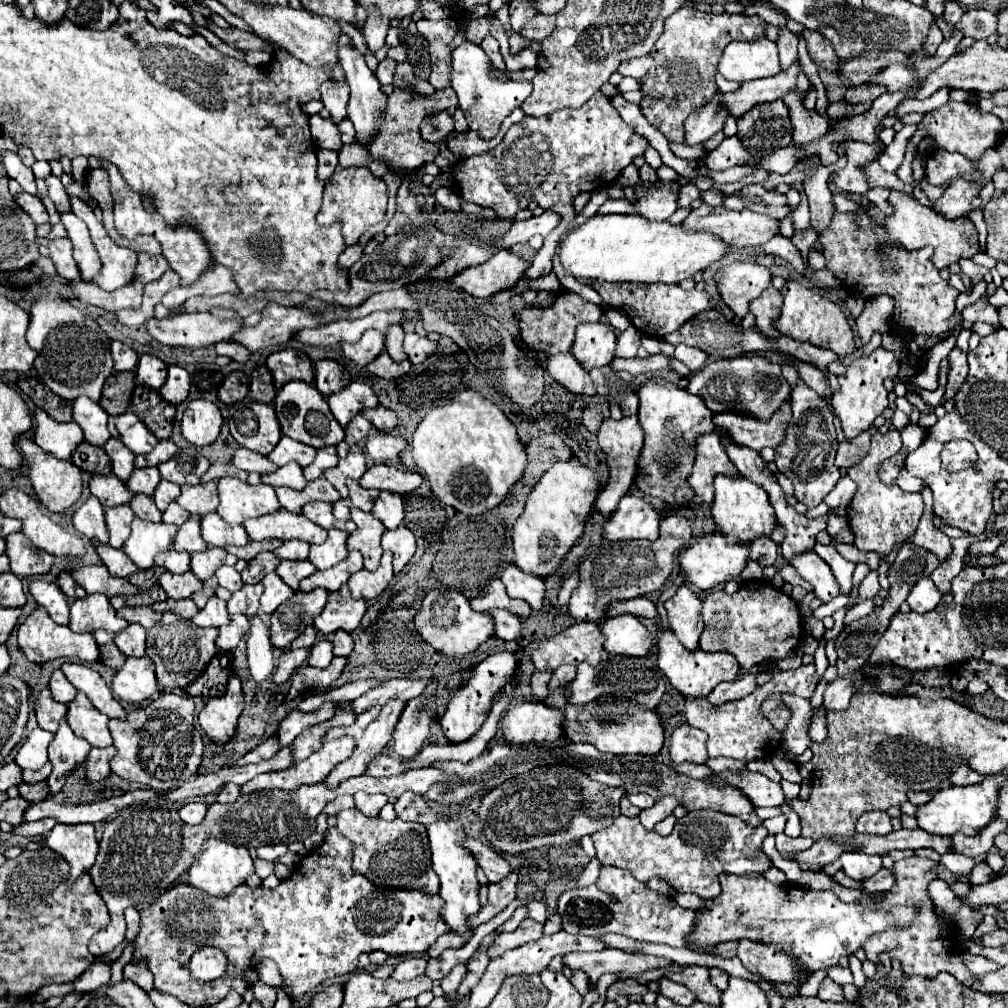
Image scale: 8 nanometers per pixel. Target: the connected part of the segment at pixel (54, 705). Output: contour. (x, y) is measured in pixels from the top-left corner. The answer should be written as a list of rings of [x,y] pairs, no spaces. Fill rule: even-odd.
[[[42,689],[40,695],[34,699],[34,713],[38,719],[38,725],[46,731],[56,731],[58,723],[66,717],[66,705],[52,699],[50,689]]]

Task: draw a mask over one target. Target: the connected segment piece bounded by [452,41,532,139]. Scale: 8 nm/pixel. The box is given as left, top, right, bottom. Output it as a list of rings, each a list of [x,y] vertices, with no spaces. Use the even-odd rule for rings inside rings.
[[[462,41],[452,53],[452,89],[458,98],[458,107],[464,111],[468,127],[478,131],[484,139],[492,139],[504,117],[508,117],[524,99],[532,93],[530,81],[500,81],[490,77],[490,57],[482,51],[480,45],[472,41]]]

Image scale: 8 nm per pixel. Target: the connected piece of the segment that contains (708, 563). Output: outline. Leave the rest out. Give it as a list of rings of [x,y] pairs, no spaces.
[[[708,533],[708,535],[702,535],[688,549],[680,551],[680,565],[682,565],[682,571],[686,573],[688,583],[694,583],[702,591],[708,591],[708,589],[714,589],[714,587],[730,581],[730,579],[736,579],[744,571],[748,557],[750,557],[750,543],[746,543],[746,545],[744,543],[728,543],[726,535]]]

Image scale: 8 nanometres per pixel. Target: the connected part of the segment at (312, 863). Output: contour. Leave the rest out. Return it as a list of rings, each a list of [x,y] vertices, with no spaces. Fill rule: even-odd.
[[[330,829],[324,843],[310,851],[308,859],[304,861],[308,861],[308,865],[302,865],[302,873],[294,871],[276,889],[250,889],[240,885],[228,897],[210,897],[186,883],[172,887],[156,903],[140,911],[140,933],[134,941],[134,959],[148,959],[148,969],[154,973],[156,989],[174,995],[182,1003],[200,1007],[222,1001],[230,989],[236,989],[242,995],[248,989],[248,983],[242,979],[244,971],[256,967],[264,957],[276,961],[286,991],[292,997],[300,997],[322,985],[326,979],[356,971],[360,953],[370,953],[376,949],[394,957],[404,953],[422,953],[436,941],[436,937],[448,933],[448,923],[440,919],[440,907],[444,905],[440,895],[426,895],[422,891],[396,891],[372,885],[366,877],[352,871],[352,847],[336,829]],[[206,945],[222,949],[228,961],[236,965],[234,979],[224,975],[222,979],[204,983],[190,977],[188,961],[196,949]]]

